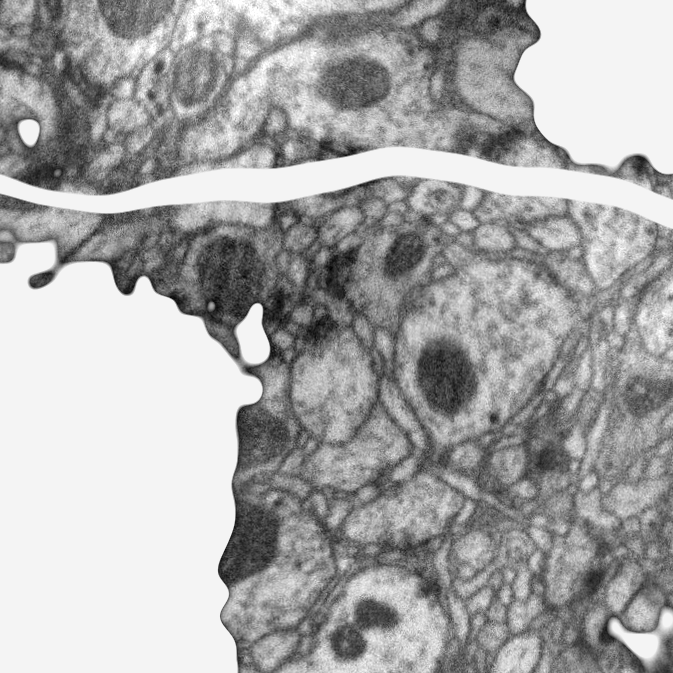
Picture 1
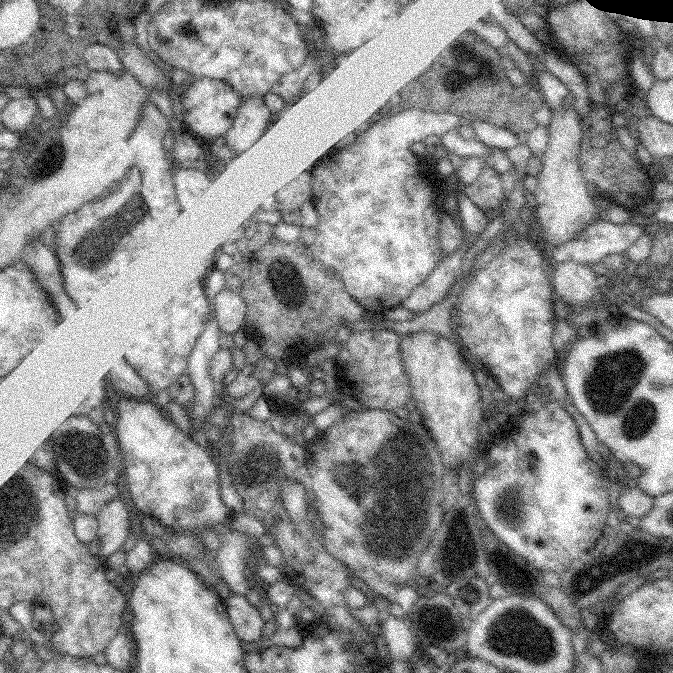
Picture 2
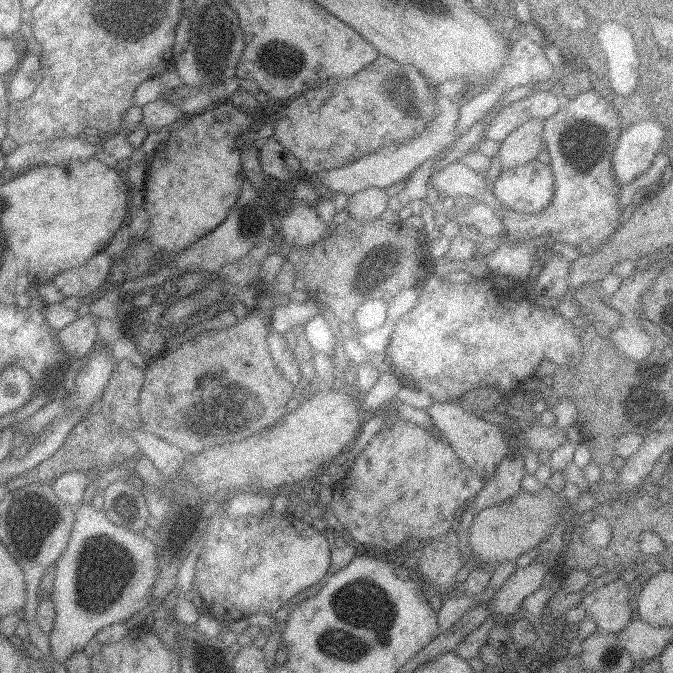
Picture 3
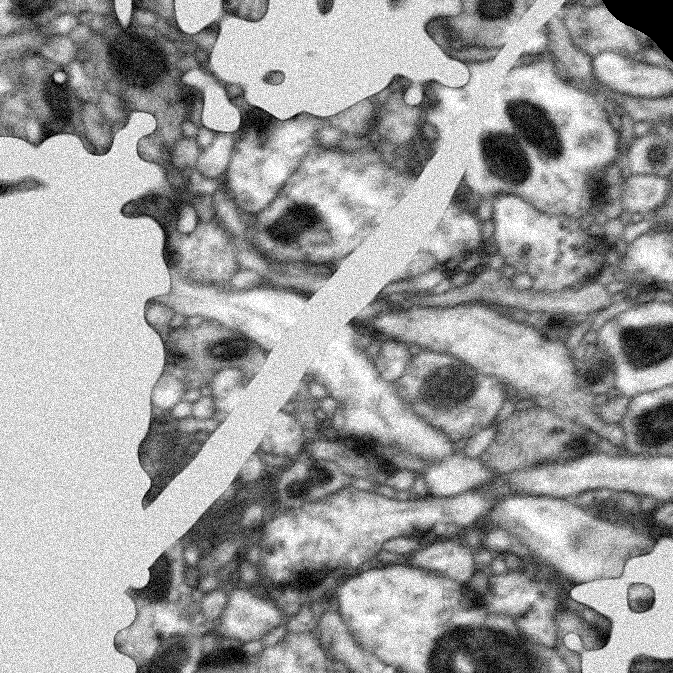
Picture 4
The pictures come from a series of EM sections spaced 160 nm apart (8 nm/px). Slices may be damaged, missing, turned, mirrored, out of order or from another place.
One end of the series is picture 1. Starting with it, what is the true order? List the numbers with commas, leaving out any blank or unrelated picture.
1, 2, 3, 4

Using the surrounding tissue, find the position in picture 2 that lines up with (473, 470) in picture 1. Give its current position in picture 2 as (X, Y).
(485, 247)

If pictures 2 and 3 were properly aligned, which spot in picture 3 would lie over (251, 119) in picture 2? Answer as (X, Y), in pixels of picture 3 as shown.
(521, 228)

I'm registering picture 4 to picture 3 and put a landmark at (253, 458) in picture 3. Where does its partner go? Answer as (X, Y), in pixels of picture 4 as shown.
(473, 335)

